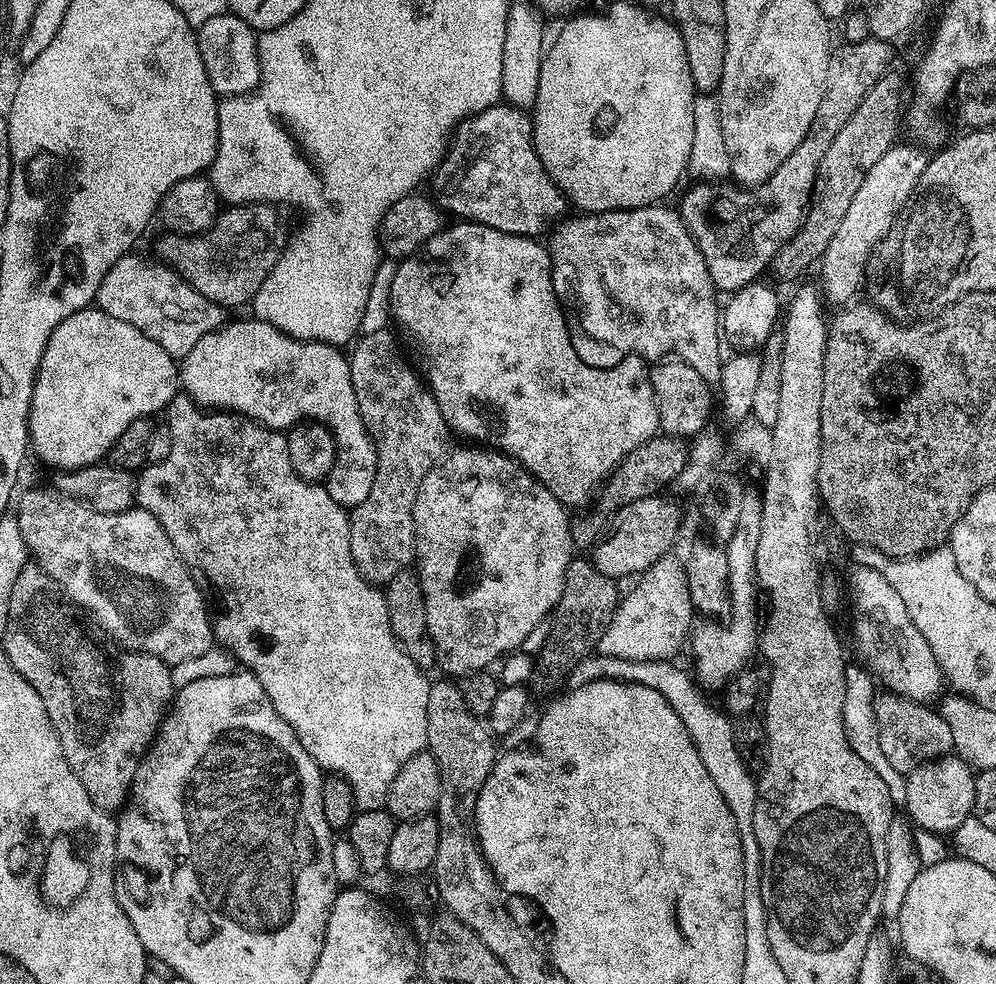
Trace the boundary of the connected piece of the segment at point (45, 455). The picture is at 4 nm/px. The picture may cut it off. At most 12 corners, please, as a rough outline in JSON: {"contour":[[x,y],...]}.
{"contour":[[89,306],[50,334],[31,451],[75,472],[178,394],[178,364]]}

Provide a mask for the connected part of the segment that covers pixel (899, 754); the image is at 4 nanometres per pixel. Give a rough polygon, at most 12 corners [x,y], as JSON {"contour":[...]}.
{"contour":[[889,692],[875,701],[882,752],[905,776],[947,756],[939,711]]}

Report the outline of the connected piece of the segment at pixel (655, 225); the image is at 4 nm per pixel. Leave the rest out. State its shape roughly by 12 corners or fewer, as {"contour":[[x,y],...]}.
{"contour":[[677,209],[561,219],[552,284],[586,366],[720,382],[718,289]]}

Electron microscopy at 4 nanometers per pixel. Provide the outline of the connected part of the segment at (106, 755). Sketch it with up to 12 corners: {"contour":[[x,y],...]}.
{"contour":[[29,562],[2,651],[94,806],[116,814],[174,699]]}

